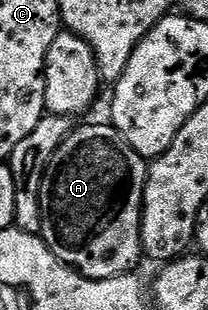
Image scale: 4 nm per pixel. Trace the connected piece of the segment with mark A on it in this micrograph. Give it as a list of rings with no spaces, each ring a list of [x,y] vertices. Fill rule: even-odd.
[[[105,124],[105,126],[81,126],[78,125],[76,128],[69,131],[69,134],[59,144],[59,148],[53,152],[53,159],[49,161],[49,167],[45,173],[45,179],[43,180],[43,188],[41,189],[41,211],[43,212],[43,228],[41,229],[40,237],[44,238],[45,243],[49,246],[49,251],[58,258],[61,262],[67,266],[72,266],[77,273],[81,274],[85,278],[117,278],[121,274],[128,274],[134,269],[133,265],[137,261],[142,261],[143,251],[141,249],[141,205],[143,204],[143,192],[145,191],[145,175],[147,173],[147,162],[146,159],[139,156],[139,152],[135,152],[135,148],[131,148],[131,144],[127,144],[127,140],[116,130],[111,124]]]

